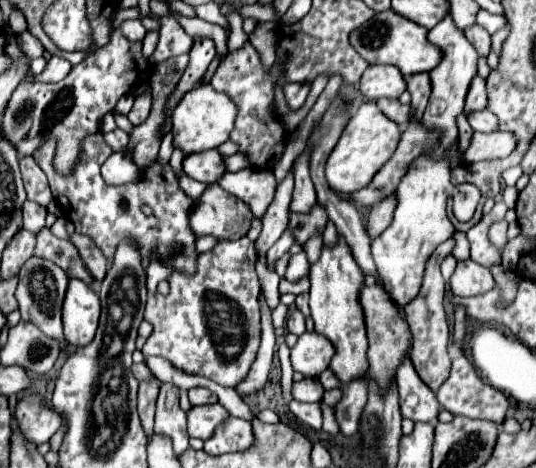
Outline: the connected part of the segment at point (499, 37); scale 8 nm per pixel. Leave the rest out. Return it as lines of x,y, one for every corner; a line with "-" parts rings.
506,18
505,20
506,20
505,27
500,29
494,35
491,36
492,48
494,52
497,54
498,58
500,57
502,43
505,41
505,39
508,37
510,33
510,24

